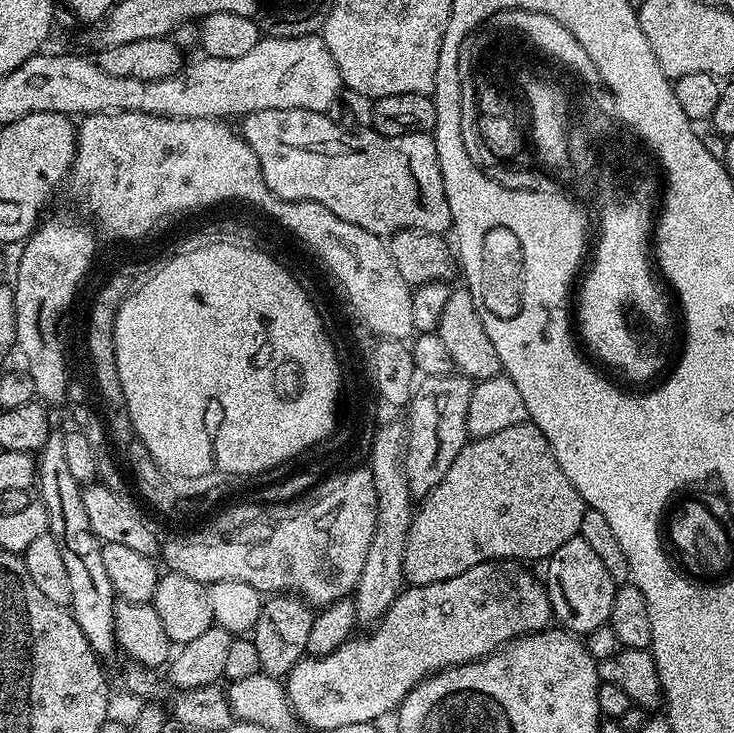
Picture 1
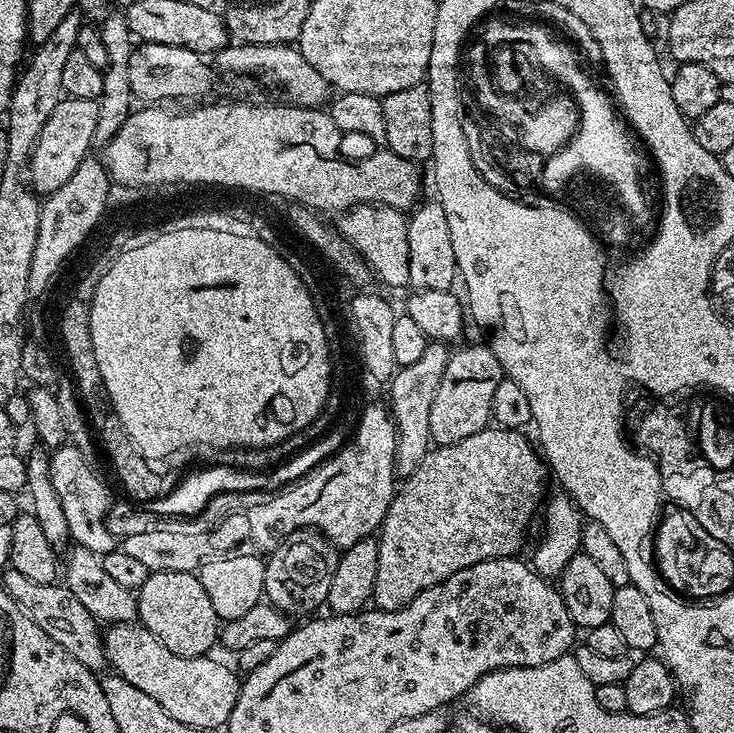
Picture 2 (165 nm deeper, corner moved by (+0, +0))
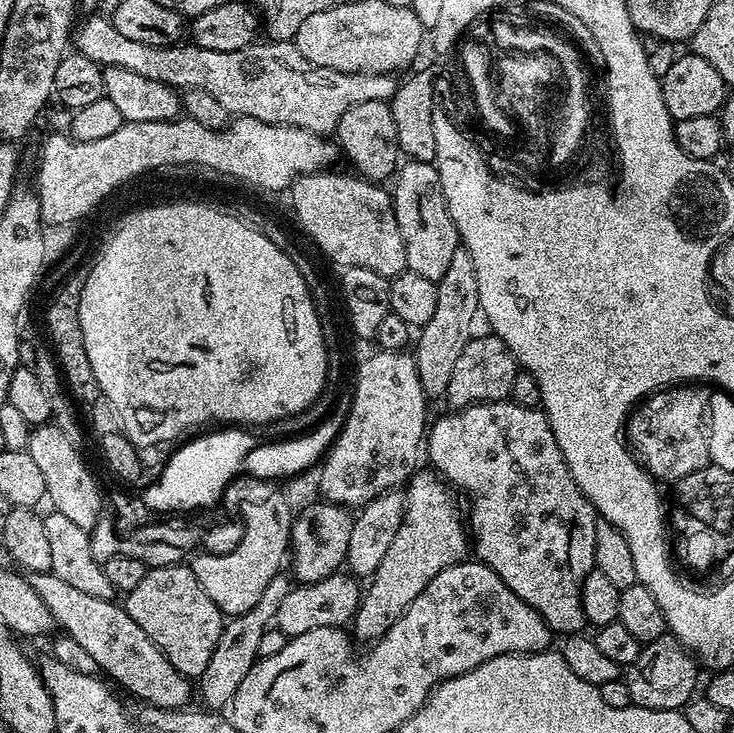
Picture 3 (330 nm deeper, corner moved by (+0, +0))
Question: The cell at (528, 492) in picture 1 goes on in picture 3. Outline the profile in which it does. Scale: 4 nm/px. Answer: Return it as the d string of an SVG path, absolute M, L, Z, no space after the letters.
M433 471L412 473L404 492L404 517L390 550L382 557L378 570L370 578L372 584L363 593L360 607L350 621L350 632L357 641L375 642L385 630L426 590L426 586L442 570L461 563L470 552L470 532L462 508L456 505L452 491Z

